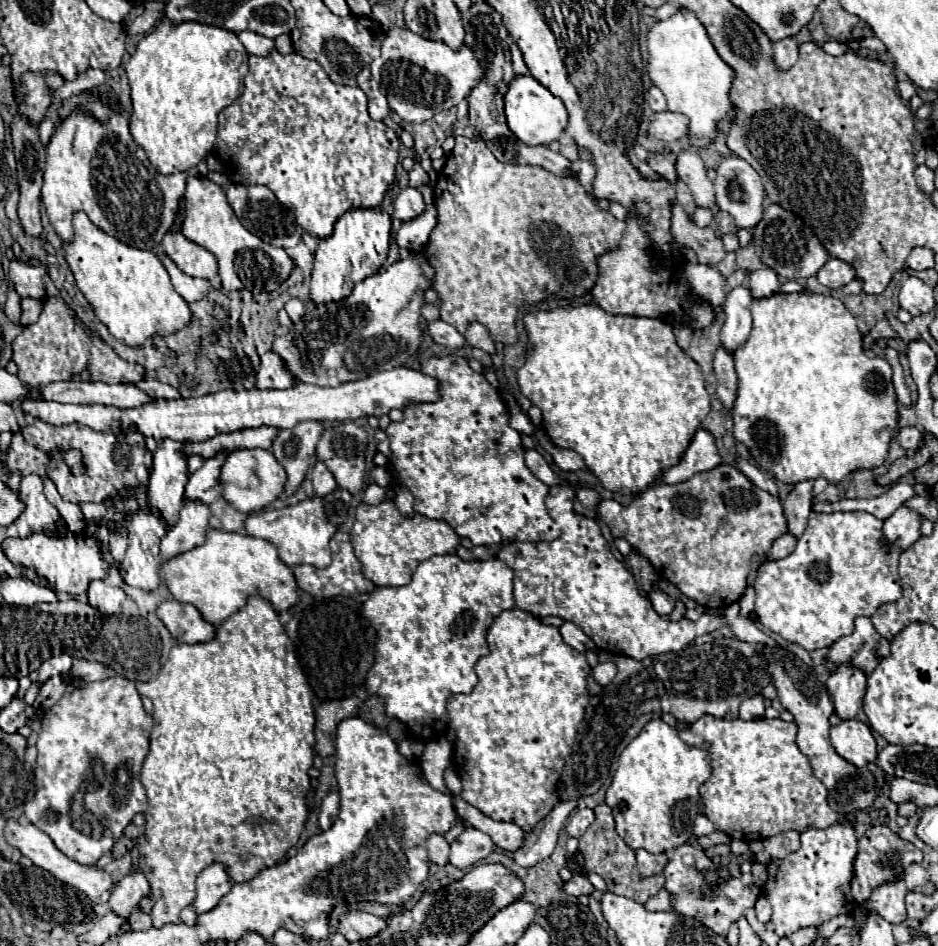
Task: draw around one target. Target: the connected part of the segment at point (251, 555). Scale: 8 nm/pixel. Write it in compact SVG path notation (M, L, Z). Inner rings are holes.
M208 530L206 542L162 564L164 582L178 602L188 602L214 626L242 610L250 596L266 598L280 614L298 602L298 586L292 570L278 558L276 546L248 534ZM296 588L296 590L294 590Z

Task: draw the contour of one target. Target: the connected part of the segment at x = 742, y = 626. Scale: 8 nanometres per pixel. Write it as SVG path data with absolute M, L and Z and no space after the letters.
M738 604L728 606L726 612L724 612L724 618L728 622L728 628L734 632L734 636L738 640L744 640L744 642L750 642L750 644L764 642L766 646L778 646L770 636L766 636L764 632L760 632L750 618L744 618L740 614L740 606Z

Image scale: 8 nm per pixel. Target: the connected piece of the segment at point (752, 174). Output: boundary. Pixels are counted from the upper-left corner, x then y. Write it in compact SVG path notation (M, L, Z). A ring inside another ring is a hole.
M730 156L722 160L722 164L716 168L718 176L714 180L716 186L716 204L720 210L728 212L738 228L754 228L762 218L762 202L764 202L764 186L760 182L758 172L742 158Z

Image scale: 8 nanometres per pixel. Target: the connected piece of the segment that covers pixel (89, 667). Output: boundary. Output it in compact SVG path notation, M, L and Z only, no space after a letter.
M76 658L72 664L72 672L76 678L82 678L86 682L94 682L94 680L104 680L110 676L116 676L116 670L112 670L110 666L96 662L96 660L84 660L84 658Z

